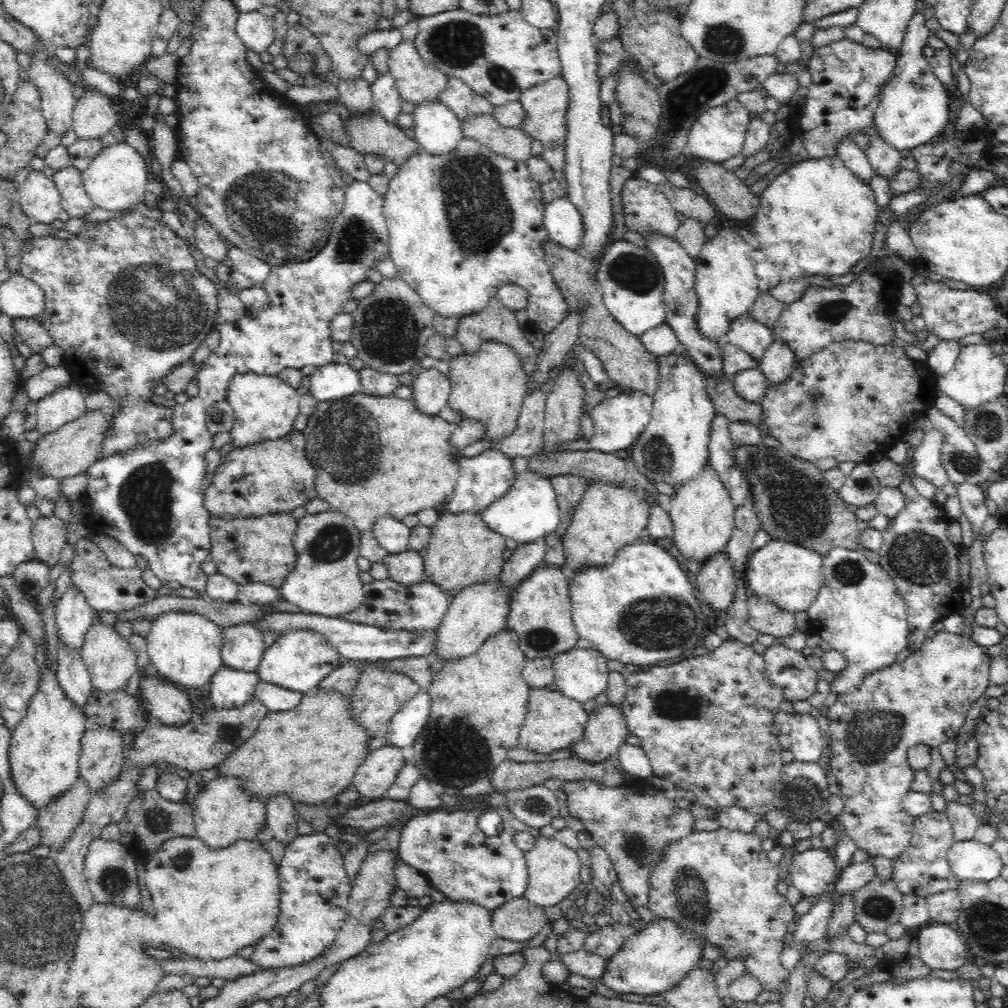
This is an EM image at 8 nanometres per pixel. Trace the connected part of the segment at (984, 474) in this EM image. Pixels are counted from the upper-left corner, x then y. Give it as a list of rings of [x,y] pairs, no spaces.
[[[935,406],[927,412],[932,426],[946,433],[946,442],[942,444],[943,467],[950,482],[957,486],[966,482],[981,485],[999,482],[1003,476],[986,468],[979,458],[976,445],[963,426],[948,418]]]

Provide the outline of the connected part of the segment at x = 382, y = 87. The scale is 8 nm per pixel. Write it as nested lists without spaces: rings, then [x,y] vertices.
[[[390,71],[384,74],[378,73],[378,78],[371,84],[373,96],[373,108],[389,124],[397,124],[401,114],[401,96],[396,88],[396,79]]]

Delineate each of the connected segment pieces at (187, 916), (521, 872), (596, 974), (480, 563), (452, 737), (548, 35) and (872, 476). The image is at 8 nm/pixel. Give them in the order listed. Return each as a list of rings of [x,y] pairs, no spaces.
[[[197,836],[194,838],[172,838],[172,840],[166,840],[159,850],[156,850],[154,856],[150,856],[144,866],[144,880],[146,886],[150,892],[150,898],[153,901],[153,906],[156,912],[156,918],[152,922],[152,930],[154,930],[154,936],[150,940],[160,940],[168,946],[172,946],[176,953],[179,953],[183,957],[198,958],[202,960],[214,959],[220,960],[228,958],[230,956],[237,955],[242,948],[246,946],[254,945],[262,937],[266,936],[269,932],[272,932],[278,916],[280,914],[280,879],[278,879],[278,868],[276,861],[272,859],[272,855],[268,853],[266,844],[256,839],[240,839],[235,840],[232,844],[226,845],[224,848],[212,848],[208,846],[202,839]]]
[[[481,807],[451,812],[438,809],[431,811],[430,814],[412,816],[406,821],[400,833],[398,849],[400,858],[408,866],[419,871],[431,886],[436,888],[438,892],[442,892],[450,902],[459,902],[460,904],[469,902],[491,912],[512,899],[522,897],[528,888],[528,865],[526,864],[525,852],[514,843],[514,834],[526,831],[537,839],[541,837],[540,829],[522,824],[510,814],[507,808],[494,807],[491,809],[499,812],[504,828],[498,836],[492,836],[492,838],[486,836],[478,828],[478,817],[486,810]]]
[[[584,949],[570,952],[570,954],[554,953],[554,959],[562,962],[569,973],[593,980],[602,978],[608,962],[602,956]]]
[[[479,512],[440,513],[438,521],[431,526],[430,537],[430,543],[422,552],[424,574],[450,597],[476,581],[495,579],[505,564],[502,552],[506,550],[507,539],[493,532]]]
[[[502,630],[487,638],[472,655],[444,662],[441,670],[435,673],[434,682],[427,688],[431,700],[430,716],[413,744],[413,762],[424,778],[454,789],[466,788],[490,777],[496,767],[507,759],[508,750],[519,745],[520,728],[528,714],[531,688],[522,680],[526,661],[519,649],[517,635]]]
[[[460,10],[442,12],[432,17],[416,17],[416,21],[418,31],[414,42],[419,48],[420,56],[449,77],[460,77],[474,92],[486,97],[494,106],[519,100],[523,90],[561,72],[557,34],[552,29],[539,30],[530,26],[520,10],[510,10],[501,16],[474,15]]]
[[[870,462],[861,463],[848,474],[844,487],[838,491],[839,498],[846,504],[866,507],[875,503],[880,488],[880,482]]]

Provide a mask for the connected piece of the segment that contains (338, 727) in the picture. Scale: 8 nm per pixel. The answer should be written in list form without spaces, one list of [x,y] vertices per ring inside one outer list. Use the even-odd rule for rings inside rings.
[[[317,687],[305,693],[296,708],[284,712],[270,710],[260,722],[255,736],[246,740],[240,749],[216,766],[218,775],[246,777],[246,789],[256,793],[264,802],[276,793],[286,793],[294,802],[325,805],[352,782],[357,768],[370,752],[372,737],[350,712],[350,702],[350,696],[346,697],[336,688]]]

